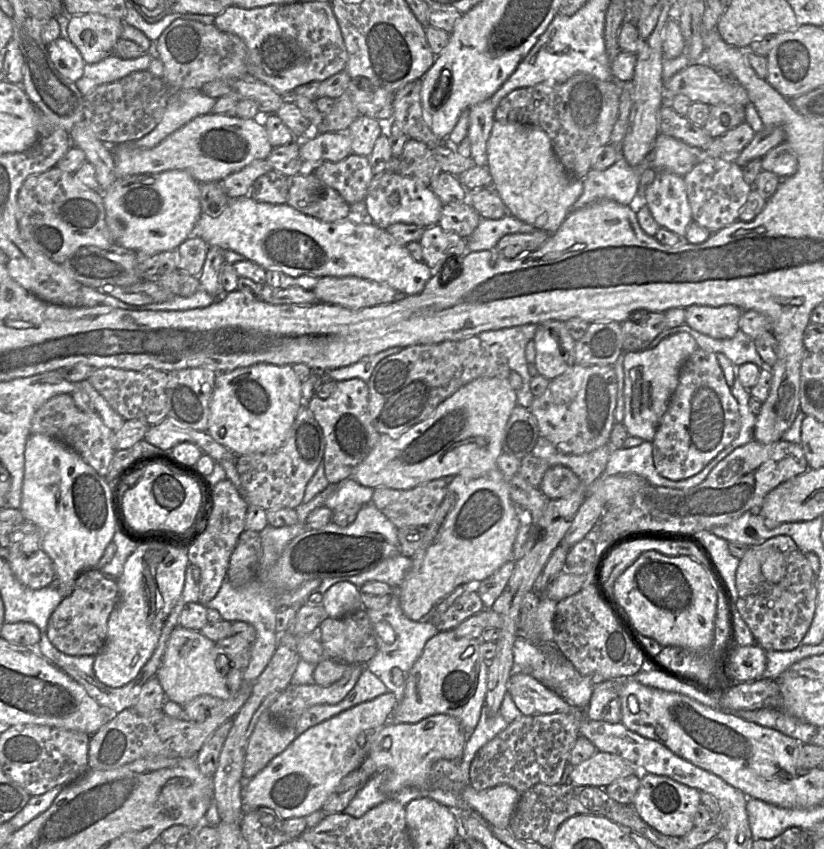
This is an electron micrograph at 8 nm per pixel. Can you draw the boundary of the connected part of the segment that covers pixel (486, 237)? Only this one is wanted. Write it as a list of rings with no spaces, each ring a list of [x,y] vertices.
[[[507,214],[500,219],[480,219],[473,233],[466,238],[468,252],[478,252],[495,248],[497,242],[508,234],[532,233],[535,228]]]

